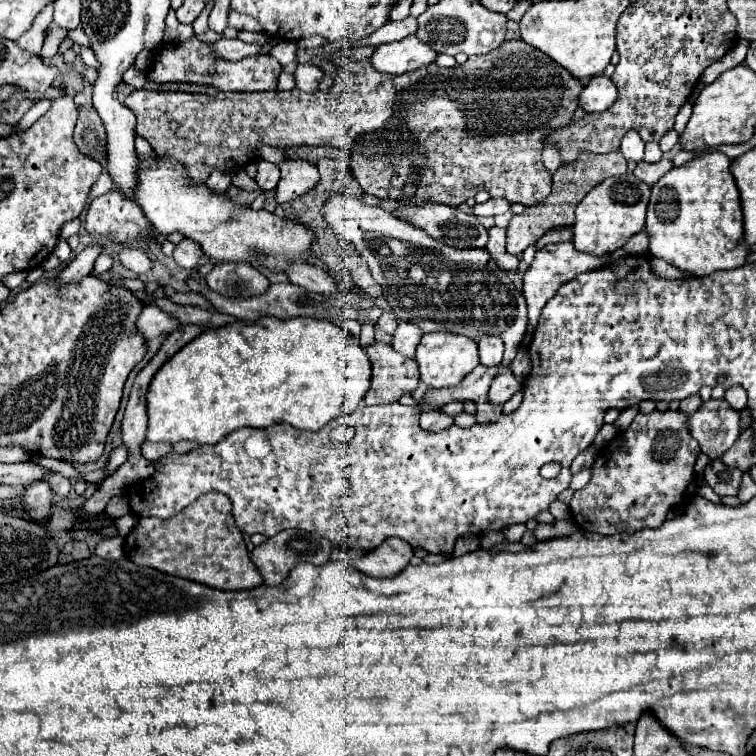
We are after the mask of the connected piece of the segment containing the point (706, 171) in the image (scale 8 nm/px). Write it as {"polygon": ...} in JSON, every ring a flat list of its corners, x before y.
{"polygon":[[708,152,680,168,680,184,654,184,646,216,646,232,650,242,650,254,662,258,676,268,686,270,690,276,708,276,718,270,734,270,744,266,748,248,744,246,744,222,740,194,730,172,730,158,722,152]]}

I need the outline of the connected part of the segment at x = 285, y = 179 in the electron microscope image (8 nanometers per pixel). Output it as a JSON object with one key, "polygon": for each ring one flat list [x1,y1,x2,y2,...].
{"polygon":[[284,160,280,164,280,170,282,178,276,188,276,200,280,204,304,194,306,190,312,190,318,182,316,166,306,160]]}

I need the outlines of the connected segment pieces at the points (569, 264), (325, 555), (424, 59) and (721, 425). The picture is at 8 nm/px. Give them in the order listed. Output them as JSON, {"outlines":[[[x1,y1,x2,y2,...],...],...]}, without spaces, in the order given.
{"outlines":[[[560,242,560,244,548,244,542,250,536,252,534,262,530,264,530,268,524,272,524,282,522,282,522,294,528,302,528,332,534,332,534,326,538,324,538,318,542,314,542,308,546,306,546,302,556,294,556,290,576,278,580,272,592,270,596,266,604,266,611,262,612,253,604,254,604,256,594,256,594,254,584,254,574,250,572,242]],[[282,530,280,534,268,538,262,546,256,546,250,554,254,566,258,568,258,572,262,574,264,582,268,586,280,586,286,578,288,578,288,572,300,564,300,562,310,562,310,564,316,564,316,566,322,566,330,560,330,552,332,552,332,544,318,536,318,534,312,534,312,532,304,532,304,530]],[[408,36,398,42,376,46,370,62,378,72,404,74,432,64,434,58,436,58,436,52,430,46,420,42,416,36]],[[708,400,690,416,690,434,698,440,702,452,710,458,722,458,722,454,738,440,742,430,740,410,732,410,728,402]]]}

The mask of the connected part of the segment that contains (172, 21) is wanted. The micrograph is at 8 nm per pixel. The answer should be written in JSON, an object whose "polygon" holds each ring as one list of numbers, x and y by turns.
{"polygon":[[170,8,166,19,166,29,163,41,165,42,184,42,194,36,193,27,191,25,181,24,176,17,174,10]]}

